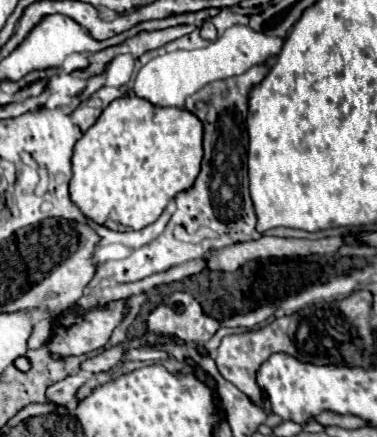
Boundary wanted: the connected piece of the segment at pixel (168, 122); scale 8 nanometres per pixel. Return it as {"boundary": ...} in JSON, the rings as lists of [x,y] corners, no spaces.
{"boundary":[[[122,96],[108,104],[96,124],[76,142],[72,156],[72,202],[96,224],[104,224],[118,232],[142,230],[152,224],[166,204],[182,190],[188,190],[202,162],[202,122],[184,108],[160,108],[138,96]]]}

